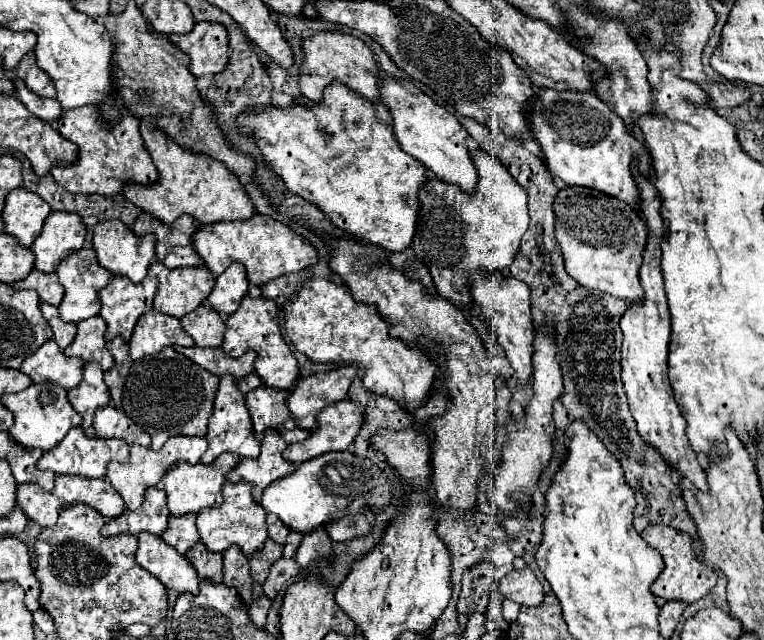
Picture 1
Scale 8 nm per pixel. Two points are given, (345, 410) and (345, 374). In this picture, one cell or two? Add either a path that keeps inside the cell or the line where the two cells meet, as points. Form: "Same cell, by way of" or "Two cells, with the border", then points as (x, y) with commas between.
Two cells, with the border (312, 430), (316, 428), (318, 413), (323, 408), (326, 408), (327, 406), (334, 404), (335, 402), (340, 402), (341, 400), (347, 398)

